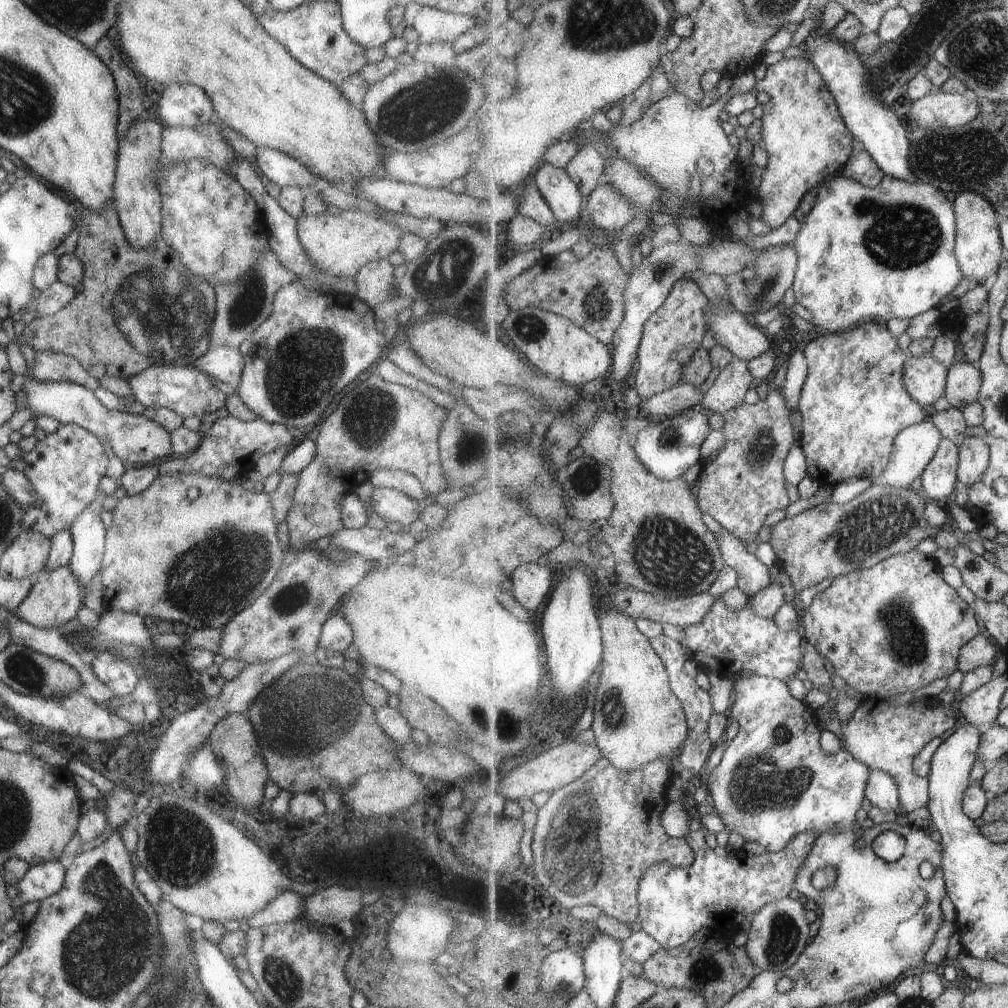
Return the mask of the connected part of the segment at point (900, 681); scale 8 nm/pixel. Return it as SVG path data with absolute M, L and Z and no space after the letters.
M918 549L906 553L897 553L872 566L869 570L856 570L834 578L831 586L815 597L810 608L801 612L801 630L805 641L811 643L825 658L828 658L834 672L837 672L849 687L858 693L881 700L897 696L897 694L905 694L905 692L914 692L923 688L923 686L929 686L935 680L941 680L941 678L948 679L960 668L960 648L963 648L970 640L980 634L979 621L972 605L964 602L963 598L959 598L957 589L949 586L943 580L943 567L939 566L932 556L928 556Z

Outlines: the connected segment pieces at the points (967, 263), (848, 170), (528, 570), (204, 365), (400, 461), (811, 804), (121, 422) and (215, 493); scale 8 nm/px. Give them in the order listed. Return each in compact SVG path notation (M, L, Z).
M971 191L960 192L953 203L957 221L956 255L964 276L969 278L972 285L985 282L993 272L998 276L1000 264L1003 263L1007 252L1000 231L1002 218L997 209L990 200Z
M867 150L852 156L840 173L866 187L878 185L886 175Z
M521 565L514 572L508 588L528 611L533 612L551 592L551 573L545 565Z
M215 345L198 356L191 366L204 372L208 377L229 384L235 390L240 381L243 363L244 360L237 349Z
M368 371L361 382L339 400L335 410L319 422L315 455L297 475L284 520L289 549L309 548L317 538L339 530L342 527L341 497L369 480L375 469L412 474L427 495L447 488L436 441L444 411L418 390L384 381Z
M751 675L741 680L737 679L734 684L734 698L733 706L729 710L729 716L731 721L735 720L738 722L740 726L739 732L727 743L721 762L708 776L707 782L707 790L714 801L713 807L717 815L721 818L725 828L731 832L740 834L745 841L753 840L753 842L759 843L767 851L775 852L791 845L796 839L796 836L805 831L817 831L819 836L825 831L831 831L833 827L837 827L838 829L859 827L855 820L857 820L859 808L863 806L863 800L865 800L866 797L866 788L868 787L869 777L872 775L872 769L860 760L857 760L857 757L854 757L853 753L850 753L845 748L834 755L829 755L823 750L820 743L823 730L820 730L816 710L809 707L809 705L802 700L795 698L785 681L769 677L760 677L759 675Z
M27 377L21 390L25 391L25 405L17 408L27 407L33 417L45 415L61 424L73 423L83 427L99 440L107 442L111 452L125 467L156 464L171 456L169 433L160 424L142 415L107 409L93 395L93 391L84 386L67 381L38 381Z
M189 473L157 475L157 478L145 490L117 499L110 512L111 524L104 529L104 551L96 572L99 582L101 582L103 610L113 609L137 613L142 617L149 615L159 620L186 624L190 629L205 627L221 629L234 614L251 604L251 601L255 600L269 586L282 561L283 552L277 543L275 535L277 525L272 519L272 508L268 502L268 496L263 491L255 494L252 490L243 490L240 485L232 483L231 480L223 481L219 477L202 477Z

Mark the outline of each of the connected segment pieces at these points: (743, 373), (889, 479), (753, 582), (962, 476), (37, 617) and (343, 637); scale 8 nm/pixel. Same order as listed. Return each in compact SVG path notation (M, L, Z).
M735 357L733 362L718 374L711 388L704 394L701 406L724 415L728 410L743 404L753 378L748 362Z
M931 417L903 429L896 436L887 470L880 477L871 478L872 484L910 487L933 460L943 439Z
M725 528L722 529L723 530L719 535L716 534L717 540L720 544L724 561L729 567L733 567L738 572L738 587L745 594L748 594L750 597L754 597L758 592L771 586L771 582L773 582L773 580L771 580L771 570L769 570L769 567L757 558L757 555L753 553L753 549L744 547L732 532L725 530Z
M967 437L960 447L958 480L965 488L977 484L990 465L992 449L980 437Z
M69 565L38 571L27 596L14 608L14 614L22 621L38 629L55 629L75 618L79 606L83 604L85 592L77 582Z
M337 613L329 615L321 625L316 646L342 653L351 643L352 632L347 621Z

